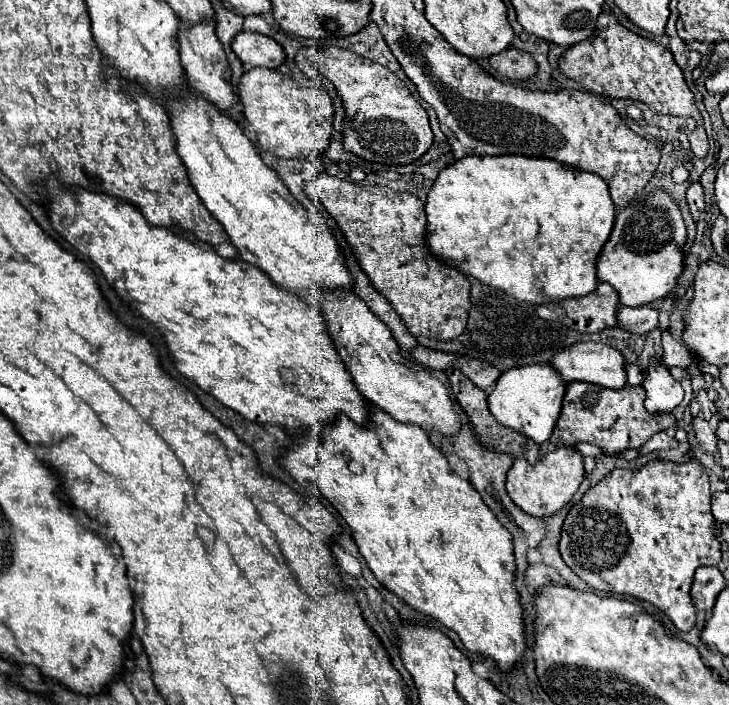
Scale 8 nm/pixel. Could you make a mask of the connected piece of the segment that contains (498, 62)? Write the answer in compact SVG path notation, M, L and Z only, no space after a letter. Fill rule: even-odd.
M513 46L501 54L491 56L489 62L501 76L505 76L509 80L527 80L537 72L535 60L527 52L517 50Z

